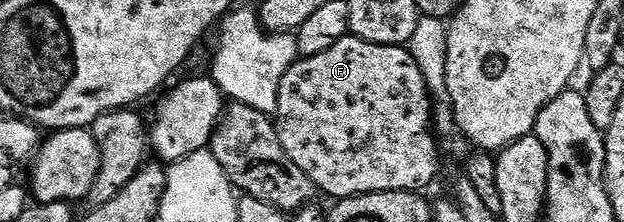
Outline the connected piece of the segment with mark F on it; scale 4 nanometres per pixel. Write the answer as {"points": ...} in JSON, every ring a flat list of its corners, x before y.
{"points":[[347,34,336,42,336,46,324,50,324,54,312,54,295,60,293,66,284,74,280,82,280,98,276,101,276,127,280,146,284,146,284,154,312,178,315,189,319,193,327,192,335,201,346,200,349,196,363,196,373,192,416,192,421,193,438,176,438,156,440,160,440,143,432,127,431,97,420,66,406,46,380,46,372,42,364,42,360,38]]}

